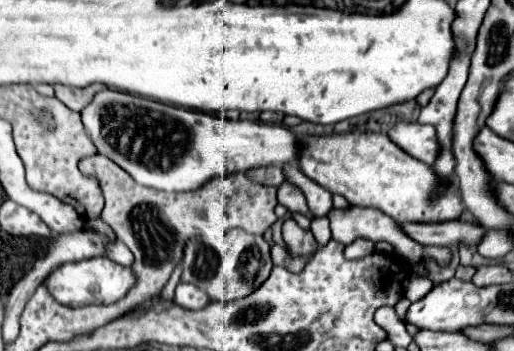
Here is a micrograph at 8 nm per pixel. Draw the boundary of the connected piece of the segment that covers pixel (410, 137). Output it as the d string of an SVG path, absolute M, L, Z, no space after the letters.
M397 123L393 129L389 129L389 139L401 147L407 155L411 155L417 161L431 163L435 161L435 155L439 151L435 129L431 125L421 123Z

